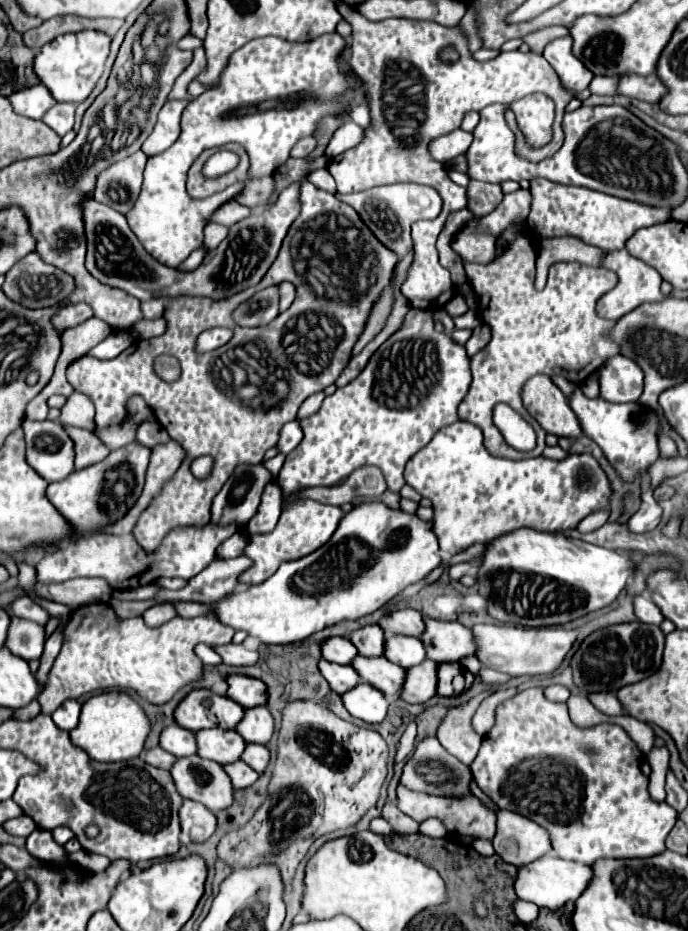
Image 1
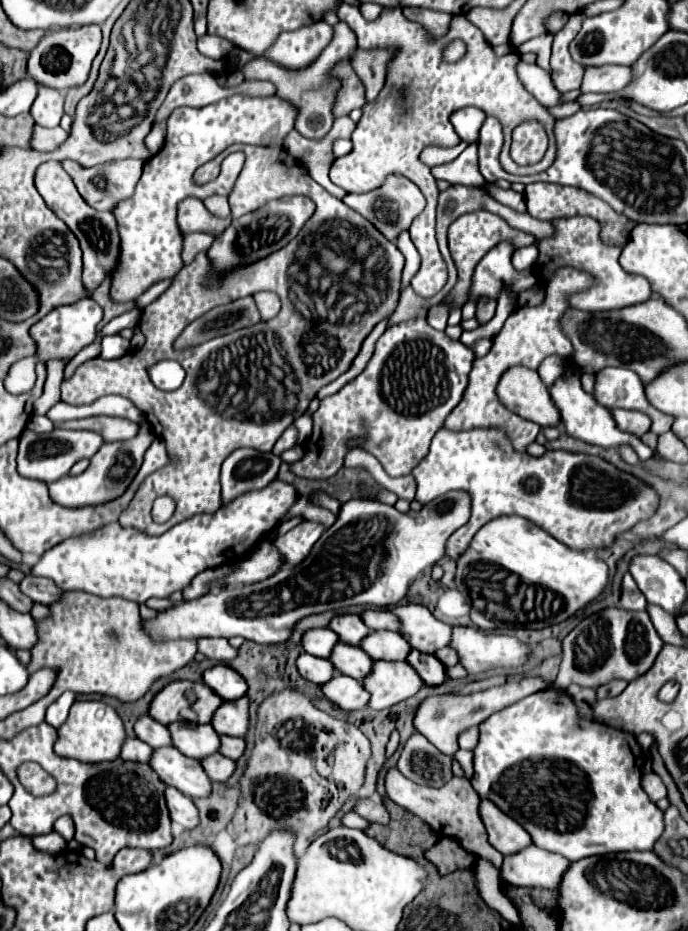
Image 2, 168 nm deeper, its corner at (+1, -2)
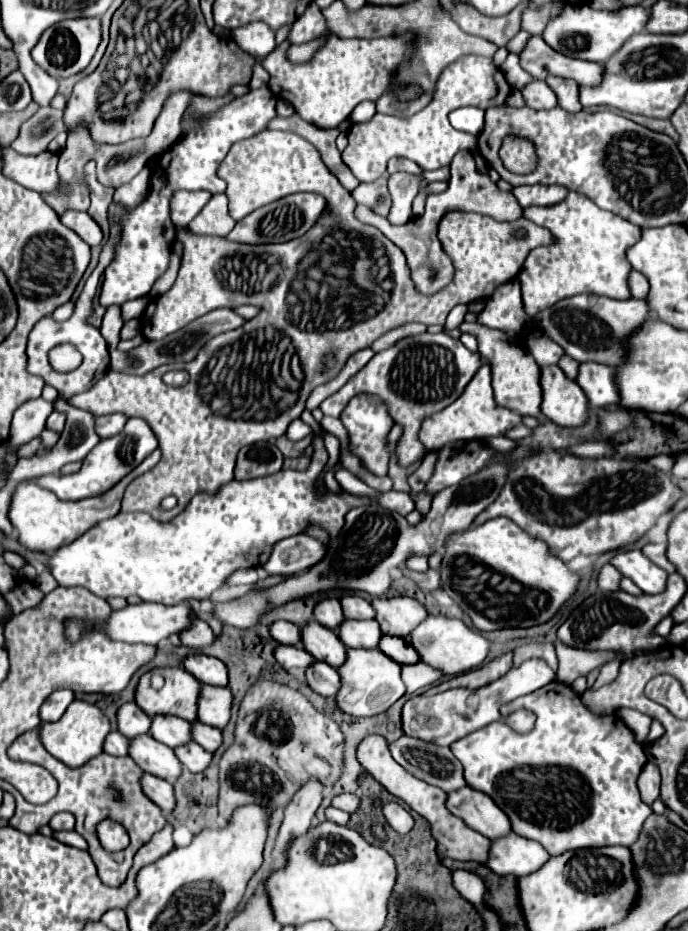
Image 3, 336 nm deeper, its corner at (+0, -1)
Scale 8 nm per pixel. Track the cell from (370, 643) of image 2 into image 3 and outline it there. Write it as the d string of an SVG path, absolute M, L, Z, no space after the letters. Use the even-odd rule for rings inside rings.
M346 620L342 624L342 630L338 636L348 648L374 650L380 646L380 640L384 634L382 634L380 624L376 620L362 620L362 622Z

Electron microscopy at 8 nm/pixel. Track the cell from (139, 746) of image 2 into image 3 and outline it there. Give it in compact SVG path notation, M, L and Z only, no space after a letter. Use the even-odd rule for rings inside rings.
M116 730L106 738L106 746L104 752L112 754L112 756L128 756L128 748L130 748L130 738L126 738L124 734L118 734Z

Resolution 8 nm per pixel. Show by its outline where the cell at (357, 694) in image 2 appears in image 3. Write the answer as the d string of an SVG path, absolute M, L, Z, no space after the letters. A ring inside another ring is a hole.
M316 662L314 666L310 666L310 670L306 670L306 680L316 694L328 698L334 698L334 694L338 694L342 686L338 670L328 666L326 662Z

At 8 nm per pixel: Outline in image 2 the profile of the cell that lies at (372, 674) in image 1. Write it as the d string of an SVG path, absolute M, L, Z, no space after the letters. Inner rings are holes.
M337 643L333 647L333 655L329 657L333 667L337 667L339 673L345 673L353 679L363 679L371 671L373 659L359 647L353 647L349 643Z

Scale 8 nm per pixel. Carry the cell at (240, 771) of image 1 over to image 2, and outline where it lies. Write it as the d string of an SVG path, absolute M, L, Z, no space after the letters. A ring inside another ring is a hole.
M217 753L209 755L209 759L201 759L201 767L205 767L205 773L211 781L227 781L235 771L235 761Z

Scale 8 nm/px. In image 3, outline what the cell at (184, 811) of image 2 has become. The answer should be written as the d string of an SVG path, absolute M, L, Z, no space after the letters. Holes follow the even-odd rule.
M144 774L142 778L142 788L146 794L154 800L156 806L162 808L164 814L170 814L176 808L176 796L174 796L174 786L162 778L154 778L152 774Z

